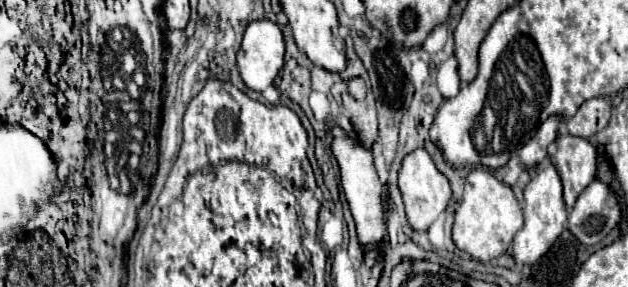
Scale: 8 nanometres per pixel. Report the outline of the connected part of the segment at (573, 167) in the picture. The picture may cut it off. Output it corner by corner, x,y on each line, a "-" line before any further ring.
562,132
556,138
554,166
564,186
564,202
570,212
578,194
596,178
596,148
588,138

